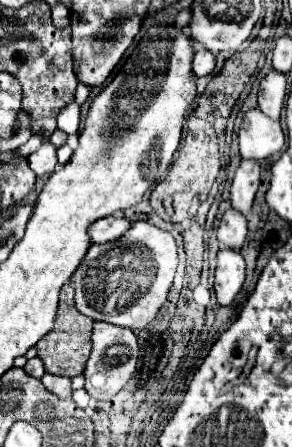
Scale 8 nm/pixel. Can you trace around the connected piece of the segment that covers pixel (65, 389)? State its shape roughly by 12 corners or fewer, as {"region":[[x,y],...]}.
{"region":[[44,374],[42,384],[60,398],[72,396],[70,378]]}

